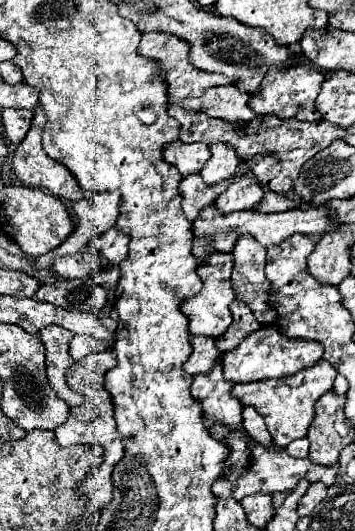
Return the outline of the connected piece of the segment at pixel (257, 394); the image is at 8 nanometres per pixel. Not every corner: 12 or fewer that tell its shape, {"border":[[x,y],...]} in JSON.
{"border":[[322,360],[232,396],[264,418],[278,446],[304,438],[338,374]]}

